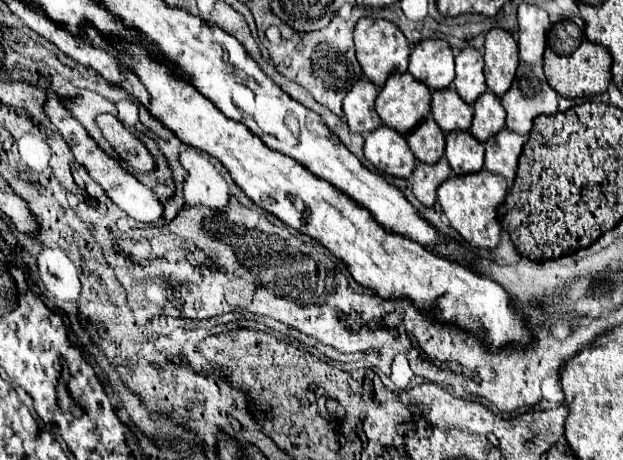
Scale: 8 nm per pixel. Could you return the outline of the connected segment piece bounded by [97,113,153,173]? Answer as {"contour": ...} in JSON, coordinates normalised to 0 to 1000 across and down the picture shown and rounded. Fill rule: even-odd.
{"contour":[[[178,246],[156,250],[156,276],[204,359],[226,376],[246,367],[246,341],[239,337],[233,315],[210,285],[204,285],[185,250]]]}

